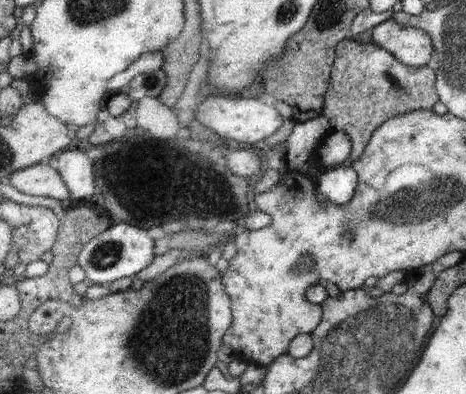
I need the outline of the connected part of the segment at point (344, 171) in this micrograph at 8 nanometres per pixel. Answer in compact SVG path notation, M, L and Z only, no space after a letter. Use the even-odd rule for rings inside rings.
M340 166L321 172L313 178L314 190L319 189L326 201L333 204L347 203L352 198L358 182L357 173L351 167Z

